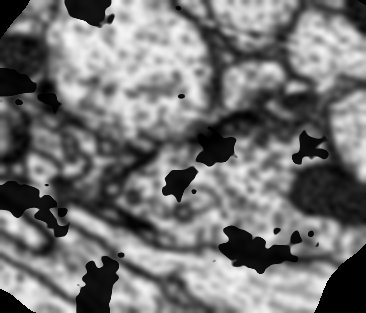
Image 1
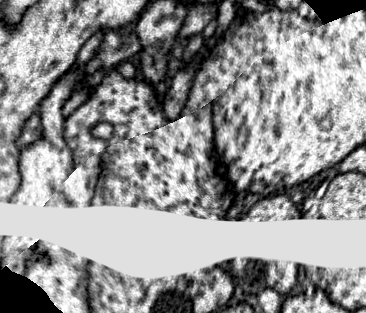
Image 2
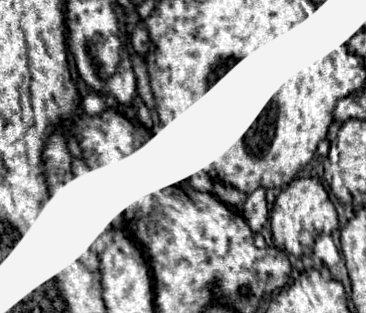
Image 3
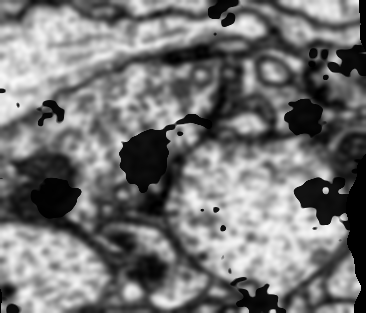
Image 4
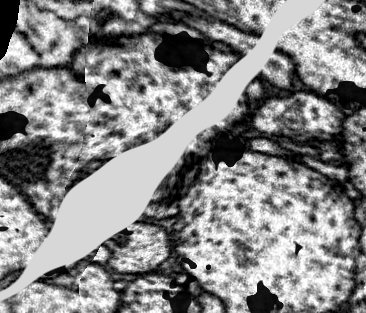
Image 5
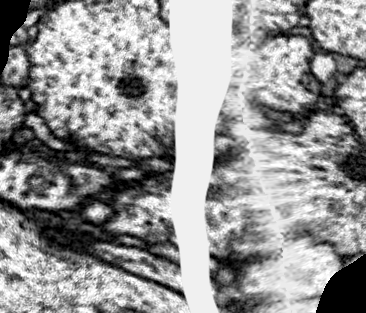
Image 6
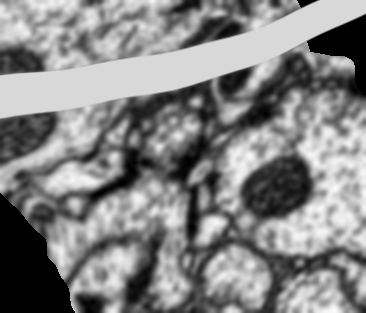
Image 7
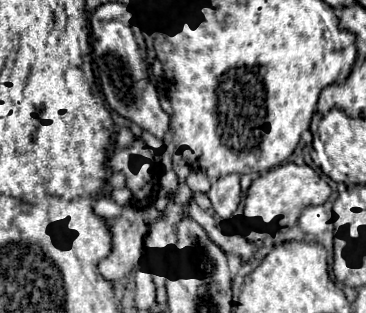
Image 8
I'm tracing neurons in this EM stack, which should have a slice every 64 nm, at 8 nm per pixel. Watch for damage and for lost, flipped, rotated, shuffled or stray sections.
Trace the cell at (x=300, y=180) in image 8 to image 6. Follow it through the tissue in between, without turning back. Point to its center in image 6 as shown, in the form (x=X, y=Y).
(x=280, y=73)

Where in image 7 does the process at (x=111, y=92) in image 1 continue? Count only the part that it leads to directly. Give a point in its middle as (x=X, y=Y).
(x=304, y=177)

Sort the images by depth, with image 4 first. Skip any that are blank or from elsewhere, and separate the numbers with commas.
4, 1, 2, 5, 6, 3, 7, 8

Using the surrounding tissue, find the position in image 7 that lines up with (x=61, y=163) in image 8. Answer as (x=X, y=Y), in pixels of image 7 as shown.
(x=126, y=41)

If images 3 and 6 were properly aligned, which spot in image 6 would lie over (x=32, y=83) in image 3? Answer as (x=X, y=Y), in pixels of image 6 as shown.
(x=61, y=268)

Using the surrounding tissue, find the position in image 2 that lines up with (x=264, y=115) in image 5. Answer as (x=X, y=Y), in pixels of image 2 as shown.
(x=149, y=72)

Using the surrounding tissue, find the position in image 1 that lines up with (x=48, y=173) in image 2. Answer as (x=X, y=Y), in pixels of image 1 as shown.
(x=218, y=273)

